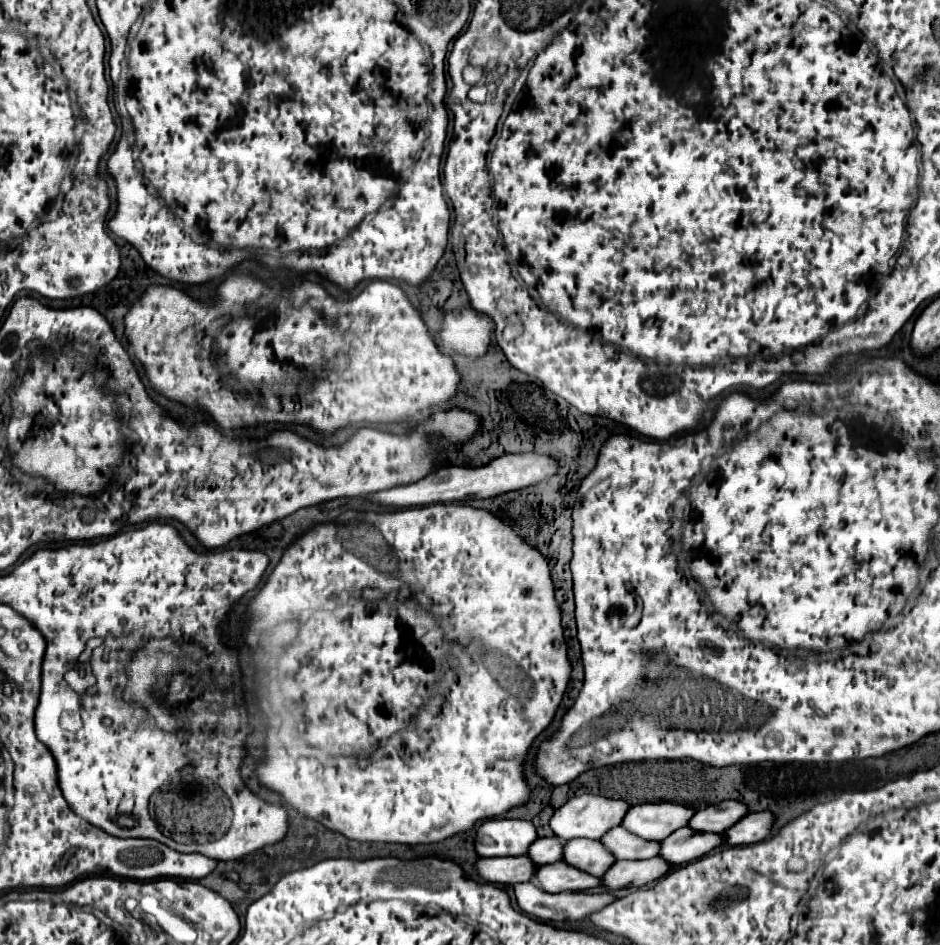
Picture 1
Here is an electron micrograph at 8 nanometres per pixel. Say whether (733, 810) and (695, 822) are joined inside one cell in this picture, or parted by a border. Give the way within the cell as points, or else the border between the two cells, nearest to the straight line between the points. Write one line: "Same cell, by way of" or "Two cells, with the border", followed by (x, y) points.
Same cell, by way of (714, 818)

